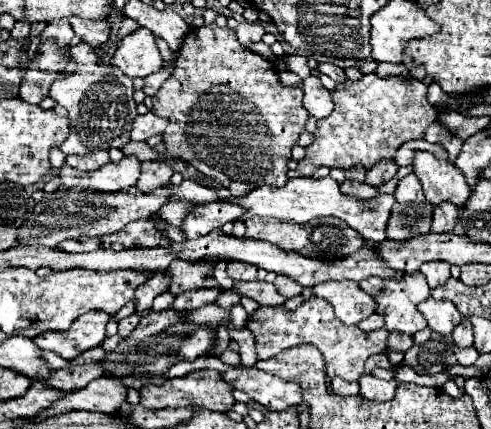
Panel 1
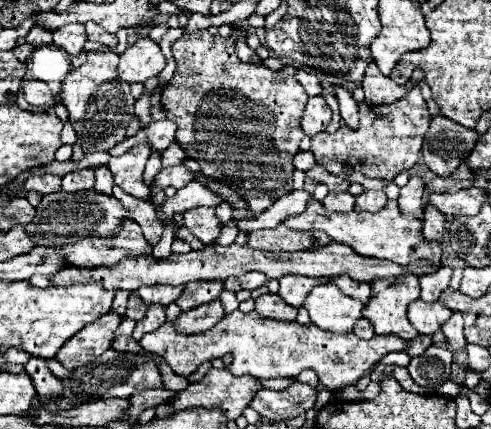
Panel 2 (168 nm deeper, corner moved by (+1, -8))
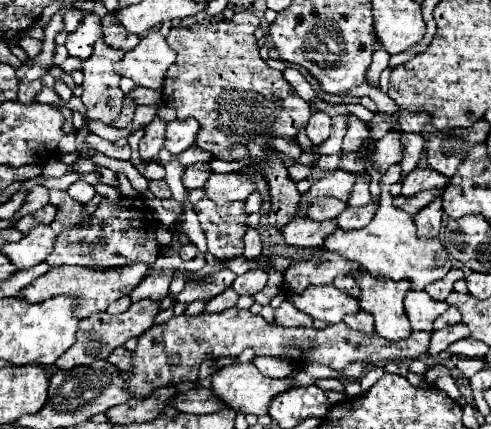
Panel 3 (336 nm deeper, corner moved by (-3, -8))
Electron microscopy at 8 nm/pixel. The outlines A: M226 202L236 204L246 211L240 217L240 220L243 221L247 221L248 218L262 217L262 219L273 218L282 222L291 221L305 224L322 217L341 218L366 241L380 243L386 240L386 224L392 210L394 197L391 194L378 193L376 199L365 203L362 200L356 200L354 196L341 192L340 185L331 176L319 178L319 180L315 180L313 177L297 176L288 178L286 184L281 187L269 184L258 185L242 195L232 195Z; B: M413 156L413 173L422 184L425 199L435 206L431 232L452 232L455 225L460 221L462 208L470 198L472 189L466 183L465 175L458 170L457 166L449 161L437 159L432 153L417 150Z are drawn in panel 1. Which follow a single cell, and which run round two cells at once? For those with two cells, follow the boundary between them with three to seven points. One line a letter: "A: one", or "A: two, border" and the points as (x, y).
A: one
B: two, border (435, 206), (441, 201), (448, 200), (461, 208)

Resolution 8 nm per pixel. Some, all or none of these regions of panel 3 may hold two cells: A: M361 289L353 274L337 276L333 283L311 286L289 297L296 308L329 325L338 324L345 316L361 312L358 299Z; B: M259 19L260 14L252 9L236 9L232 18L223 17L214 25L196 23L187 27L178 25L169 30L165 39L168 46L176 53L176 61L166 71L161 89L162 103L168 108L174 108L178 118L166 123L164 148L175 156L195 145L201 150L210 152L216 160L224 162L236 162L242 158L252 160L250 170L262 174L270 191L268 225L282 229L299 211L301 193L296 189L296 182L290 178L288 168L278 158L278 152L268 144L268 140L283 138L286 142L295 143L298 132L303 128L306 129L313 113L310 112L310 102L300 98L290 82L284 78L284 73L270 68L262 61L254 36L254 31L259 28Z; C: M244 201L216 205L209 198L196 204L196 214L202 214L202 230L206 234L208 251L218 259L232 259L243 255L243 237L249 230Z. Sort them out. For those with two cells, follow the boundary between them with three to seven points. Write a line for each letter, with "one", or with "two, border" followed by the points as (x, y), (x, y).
A: two, border (333, 282), (342, 291), (356, 299)
B: two, border (177, 119), (193, 118), (199, 125), (194, 140), (195, 144)
C: one

